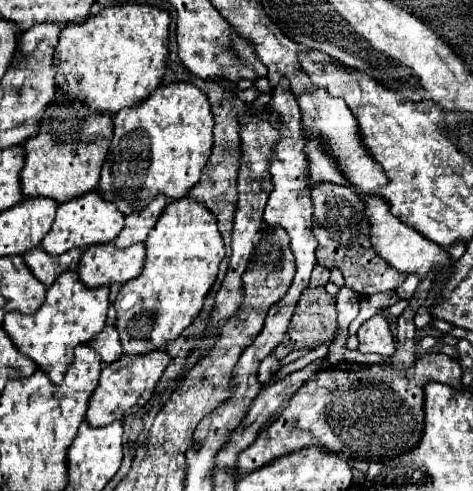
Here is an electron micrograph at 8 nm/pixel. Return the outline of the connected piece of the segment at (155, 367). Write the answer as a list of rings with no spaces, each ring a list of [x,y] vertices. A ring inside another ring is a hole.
[[[150,351],[150,355],[122,355],[118,361],[104,365],[100,373],[100,383],[88,401],[88,423],[92,427],[102,427],[112,423],[114,419],[122,419],[124,415],[136,413],[150,399],[168,363],[170,355],[166,351]]]

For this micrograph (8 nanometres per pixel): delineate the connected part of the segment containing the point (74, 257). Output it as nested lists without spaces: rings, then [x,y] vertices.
[[[34,247],[34,251],[26,251],[26,255],[22,257],[30,267],[30,271],[36,275],[36,279],[42,281],[44,285],[50,285],[54,283],[58,273],[78,267],[82,249],[70,249],[66,251],[66,255],[46,255],[42,247]]]

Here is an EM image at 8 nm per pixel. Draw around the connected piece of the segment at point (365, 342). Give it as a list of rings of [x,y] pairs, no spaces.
[[[380,309],[358,329],[358,339],[360,339],[358,349],[362,353],[380,353],[384,357],[394,355],[394,337],[384,313],[386,309]]]

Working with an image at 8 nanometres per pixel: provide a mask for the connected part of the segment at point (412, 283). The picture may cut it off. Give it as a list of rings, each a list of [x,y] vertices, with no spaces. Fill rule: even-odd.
[[[407,276],[406,281],[396,290],[402,299],[411,299],[414,296],[420,280],[416,276]]]

